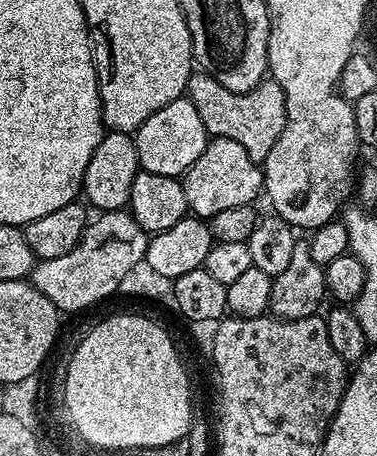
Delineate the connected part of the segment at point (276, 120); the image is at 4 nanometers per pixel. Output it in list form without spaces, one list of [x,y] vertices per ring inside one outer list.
[[[194,71],[189,76],[189,88],[187,96],[191,103],[195,103],[195,111],[199,111],[199,119],[203,119],[203,127],[210,135],[210,138],[222,137],[223,139],[235,139],[235,143],[243,146],[243,151],[251,155],[251,159],[258,163],[263,163],[267,155],[271,155],[271,147],[275,147],[275,139],[285,126],[285,96],[283,87],[272,79],[266,79],[258,83],[251,91],[246,93],[236,93],[227,91],[211,74],[204,71]]]

